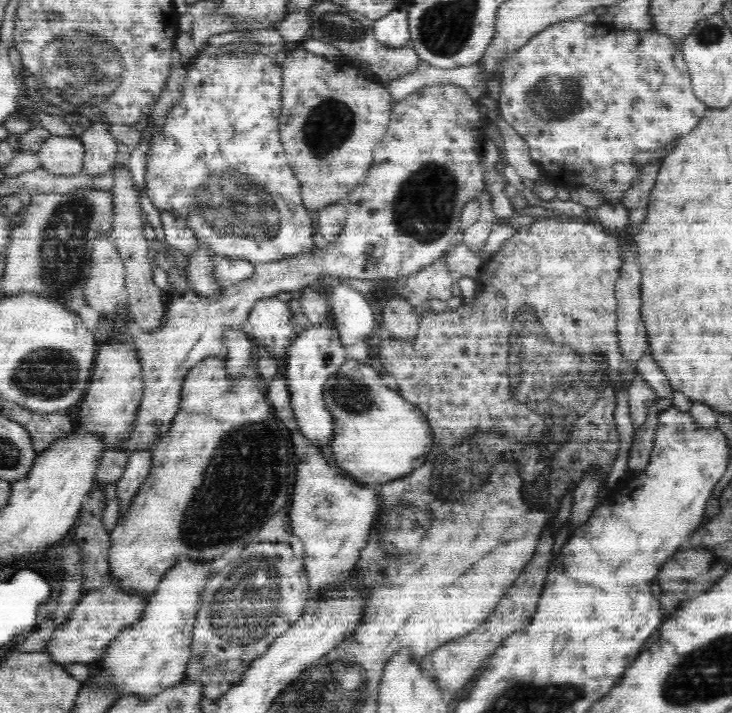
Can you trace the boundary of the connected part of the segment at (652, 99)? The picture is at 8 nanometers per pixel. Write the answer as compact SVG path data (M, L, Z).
M579 17L568 19L561 23L550 25L537 35L534 35L520 50L501 60L498 78L500 80L500 98L498 98L499 114L503 119L527 142L530 156L539 168L541 178L555 185L566 188L588 188L604 194L604 204L620 204L630 184L642 172L642 166L634 164L633 156L640 151L656 152L664 149L672 140L688 134L696 128L702 116L709 109L695 94L691 87L691 77L686 67L683 52L678 44L674 44L665 33L655 32L653 29L633 30L632 32L616 32L604 30L604 26L588 26Z

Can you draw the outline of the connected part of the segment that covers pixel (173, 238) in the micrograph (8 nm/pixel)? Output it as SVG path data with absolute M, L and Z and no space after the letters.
M159 212L162 219L162 230L164 230L164 240L171 247L174 247L182 253L196 254L200 247L199 240L194 236L194 231L186 226L182 219L170 212Z

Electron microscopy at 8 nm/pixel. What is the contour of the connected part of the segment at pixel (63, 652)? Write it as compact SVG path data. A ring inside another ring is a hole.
M108 586L104 590L92 589L82 596L74 610L68 615L68 620L56 628L46 652L58 660L58 664L93 663L108 651L108 646L121 634L124 628L136 624L142 616L146 600L138 594L130 594L124 588Z

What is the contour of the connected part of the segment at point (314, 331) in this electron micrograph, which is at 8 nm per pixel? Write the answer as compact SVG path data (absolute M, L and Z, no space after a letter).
M308 328L298 332L291 342L286 354L287 385L290 393L290 404L300 435L310 441L310 445L320 449L324 454L331 451L335 434L334 417L324 404L322 390L330 376L346 362L344 345L339 339L339 332L328 328Z

